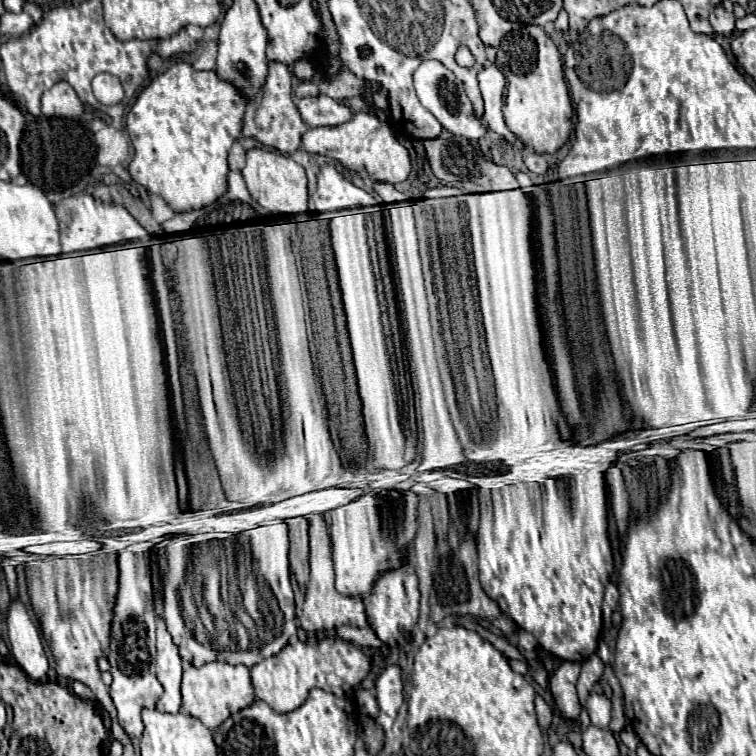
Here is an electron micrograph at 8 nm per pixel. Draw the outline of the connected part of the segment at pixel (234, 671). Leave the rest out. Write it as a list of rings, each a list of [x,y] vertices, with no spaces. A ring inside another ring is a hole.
[[[208,662],[200,668],[192,664],[184,664],[182,674],[182,710],[190,716],[196,716],[202,720],[204,726],[210,730],[218,728],[230,714],[248,708],[254,702],[254,688],[250,680],[250,668],[244,664],[230,666],[222,662]]]

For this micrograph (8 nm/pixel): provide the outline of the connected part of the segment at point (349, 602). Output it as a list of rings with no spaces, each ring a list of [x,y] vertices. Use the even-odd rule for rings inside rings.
[[[326,514],[308,516],[308,522],[310,525],[310,579],[306,589],[304,612],[302,612],[302,618],[300,618],[300,624],[306,630],[307,638],[313,640],[320,630],[332,630],[334,626],[340,626],[340,624],[348,624],[348,626],[356,626],[356,628],[368,626],[366,602],[364,600],[354,600],[354,596],[342,596],[334,588],[334,562],[332,562],[330,532],[328,532]]]

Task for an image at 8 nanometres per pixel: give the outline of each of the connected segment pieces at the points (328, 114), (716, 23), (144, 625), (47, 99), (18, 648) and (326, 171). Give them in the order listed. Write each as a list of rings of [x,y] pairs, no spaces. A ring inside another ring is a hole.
[[[328,96],[302,98],[298,110],[308,126],[338,126],[354,118],[354,112],[346,104]]]
[[[718,6],[712,14],[710,14],[710,24],[714,28],[716,34],[722,34],[722,36],[732,36],[734,32],[734,14],[726,12],[722,6]]]
[[[142,560],[144,564],[138,564],[138,568],[144,570],[122,570],[126,574],[120,574],[120,588],[114,604],[114,616],[112,616],[112,630],[110,630],[110,646],[108,646],[108,662],[110,662],[110,674],[112,674],[112,686],[110,696],[114,700],[114,706],[118,710],[118,720],[128,736],[142,736],[144,724],[140,718],[142,708],[154,708],[158,696],[162,694],[162,684],[158,682],[154,674],[156,664],[156,616],[154,616],[154,598],[152,598],[152,586],[150,586],[150,570],[148,560]]]
[[[58,82],[42,94],[42,116],[46,118],[80,118],[82,112],[84,106],[68,82]]]
[[[20,600],[10,604],[8,610],[8,640],[10,650],[18,662],[18,666],[36,682],[46,682],[48,672],[48,658],[42,648],[40,634],[32,624],[24,604]]]
[[[324,164],[318,172],[318,190],[316,190],[314,204],[318,212],[328,210],[346,210],[346,208],[358,208],[358,206],[372,206],[378,204],[378,200],[364,192],[362,188],[356,188],[352,182],[348,182],[334,164]]]

